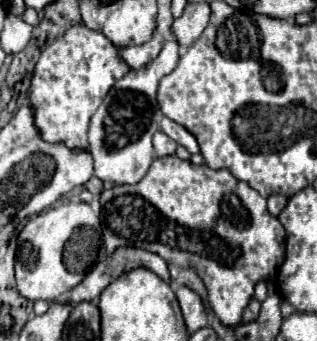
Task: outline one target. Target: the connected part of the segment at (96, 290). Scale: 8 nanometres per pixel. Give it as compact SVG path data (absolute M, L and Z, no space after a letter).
M118 248L112 256L98 262L88 276L72 290L68 302L84 302L84 300L96 300L100 292L110 284L110 280L116 280L120 274L134 270L134 268L148 268L154 274L158 274L164 282L170 282L170 270L168 264L146 250L140 248Z

